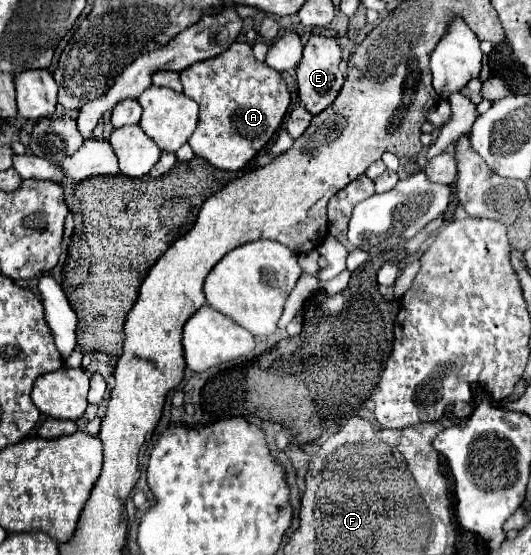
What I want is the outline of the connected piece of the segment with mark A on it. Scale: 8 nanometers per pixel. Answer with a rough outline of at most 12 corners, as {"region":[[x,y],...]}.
{"region":[[246,42],[182,70],[188,144],[220,170],[266,148],[290,106]]}

